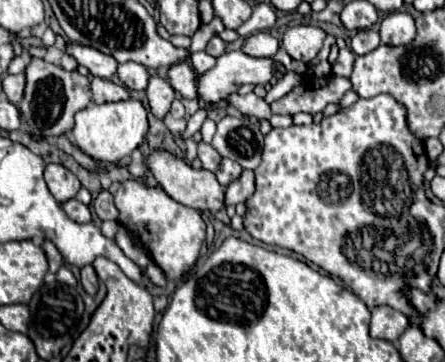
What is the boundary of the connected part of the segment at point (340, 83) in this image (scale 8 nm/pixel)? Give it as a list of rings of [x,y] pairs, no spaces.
[[[335,74],[323,78],[303,76],[303,82],[299,82],[291,92],[271,104],[271,112],[289,116],[297,112],[317,114],[323,112],[327,104],[339,102],[347,90],[351,90],[349,78],[341,78]]]

